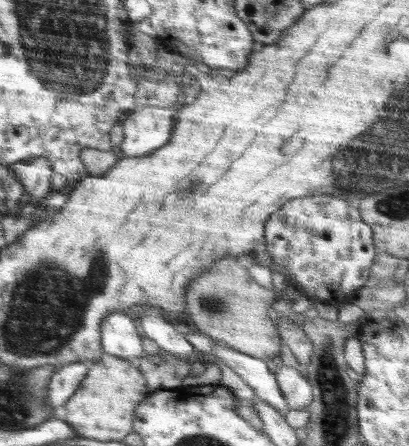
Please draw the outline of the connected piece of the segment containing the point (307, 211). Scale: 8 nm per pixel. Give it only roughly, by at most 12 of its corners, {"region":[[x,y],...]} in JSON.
{"region":[[294,198],[264,249],[301,294],[352,303],[377,250],[356,205]]}

